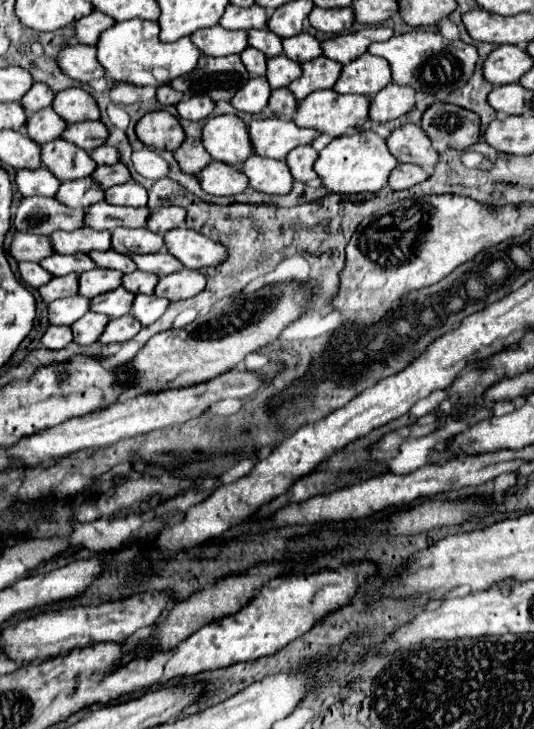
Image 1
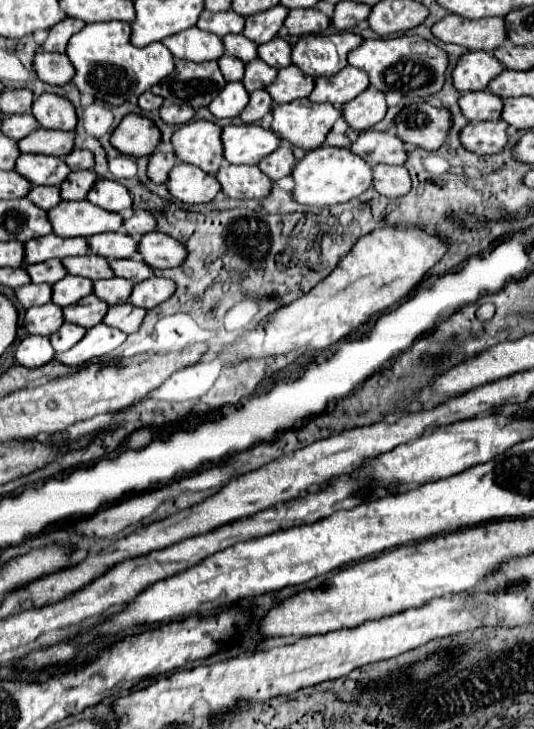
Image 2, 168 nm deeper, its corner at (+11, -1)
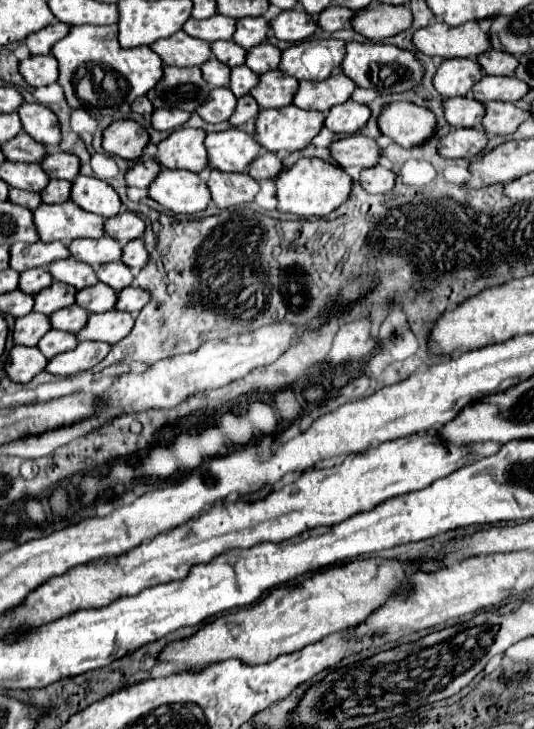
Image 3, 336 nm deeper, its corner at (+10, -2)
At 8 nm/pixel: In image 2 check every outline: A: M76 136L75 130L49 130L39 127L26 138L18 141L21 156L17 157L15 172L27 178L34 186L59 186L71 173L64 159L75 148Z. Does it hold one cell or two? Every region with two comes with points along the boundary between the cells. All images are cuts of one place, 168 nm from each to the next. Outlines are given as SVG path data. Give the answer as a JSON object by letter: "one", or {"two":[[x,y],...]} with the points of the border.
{"A":{"two":[[21,153],[46,153],[63,159]]}}

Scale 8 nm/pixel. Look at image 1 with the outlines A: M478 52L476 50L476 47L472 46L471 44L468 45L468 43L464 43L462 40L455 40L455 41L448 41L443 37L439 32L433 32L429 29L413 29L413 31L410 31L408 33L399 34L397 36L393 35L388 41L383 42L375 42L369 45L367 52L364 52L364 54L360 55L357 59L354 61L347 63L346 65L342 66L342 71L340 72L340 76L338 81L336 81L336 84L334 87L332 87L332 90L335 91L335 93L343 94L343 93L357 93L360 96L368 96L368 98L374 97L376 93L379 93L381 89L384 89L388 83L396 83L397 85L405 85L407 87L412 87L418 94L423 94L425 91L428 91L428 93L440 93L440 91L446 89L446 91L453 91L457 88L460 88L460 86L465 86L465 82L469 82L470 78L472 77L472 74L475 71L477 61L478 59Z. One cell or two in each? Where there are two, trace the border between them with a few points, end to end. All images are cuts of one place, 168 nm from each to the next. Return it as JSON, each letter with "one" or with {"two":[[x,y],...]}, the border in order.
{"A":{"two":[[366,52],[381,56],[388,63],[392,81]]}}

